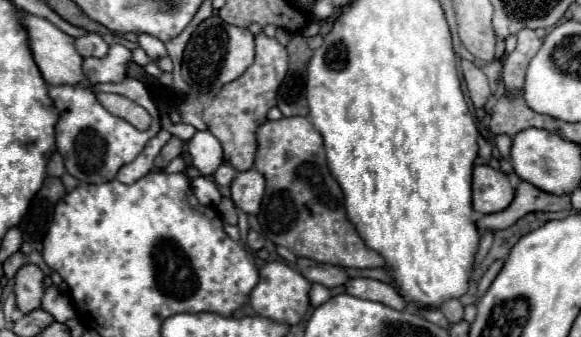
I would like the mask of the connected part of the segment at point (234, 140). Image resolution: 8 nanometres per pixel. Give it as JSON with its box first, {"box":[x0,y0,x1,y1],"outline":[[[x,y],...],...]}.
{"box":[203,34,287,172],"outline":[[[259,34],[255,38],[255,62],[245,70],[243,76],[225,84],[221,92],[213,98],[211,106],[203,110],[203,122],[207,124],[209,132],[217,136],[223,144],[225,162],[239,172],[253,168],[257,152],[255,130],[267,120],[269,108],[275,106],[275,94],[287,74],[287,62],[287,50],[275,38]]]}

